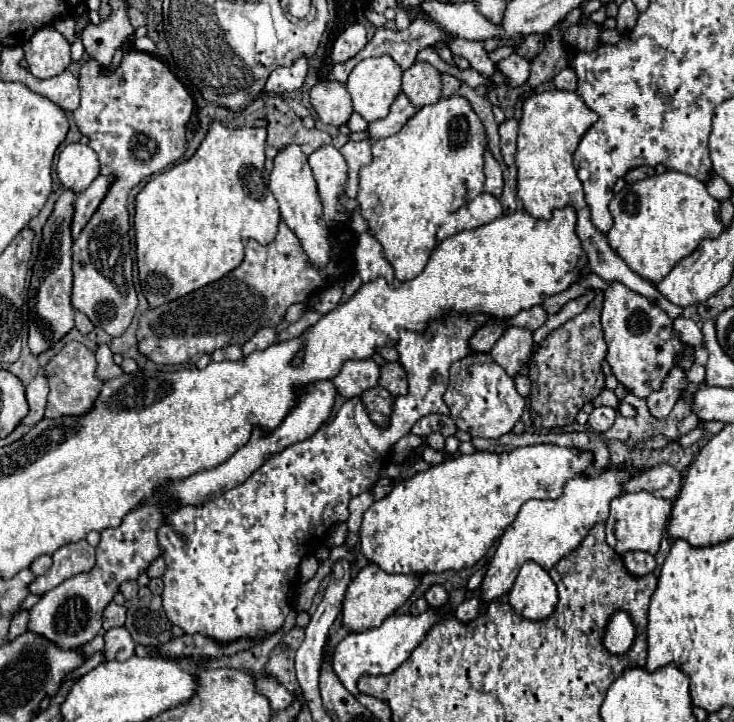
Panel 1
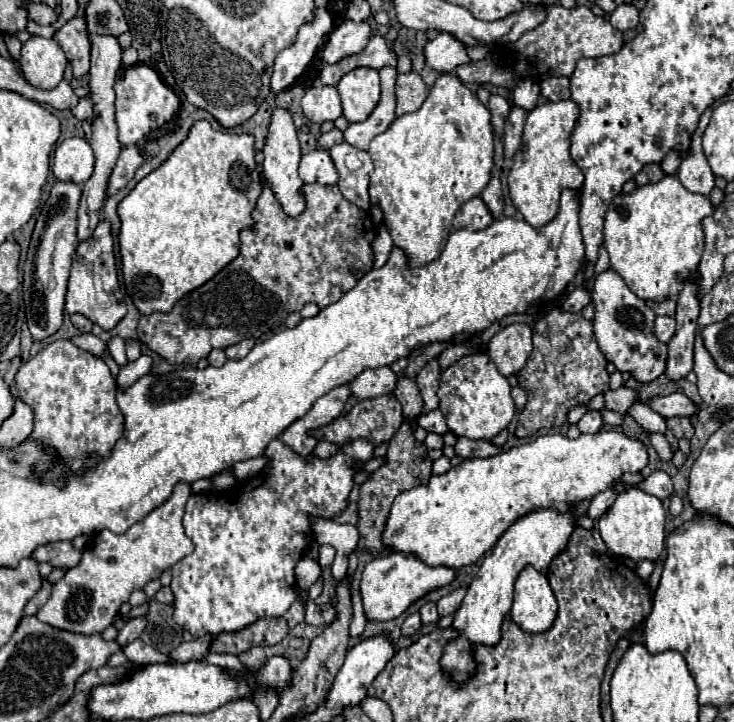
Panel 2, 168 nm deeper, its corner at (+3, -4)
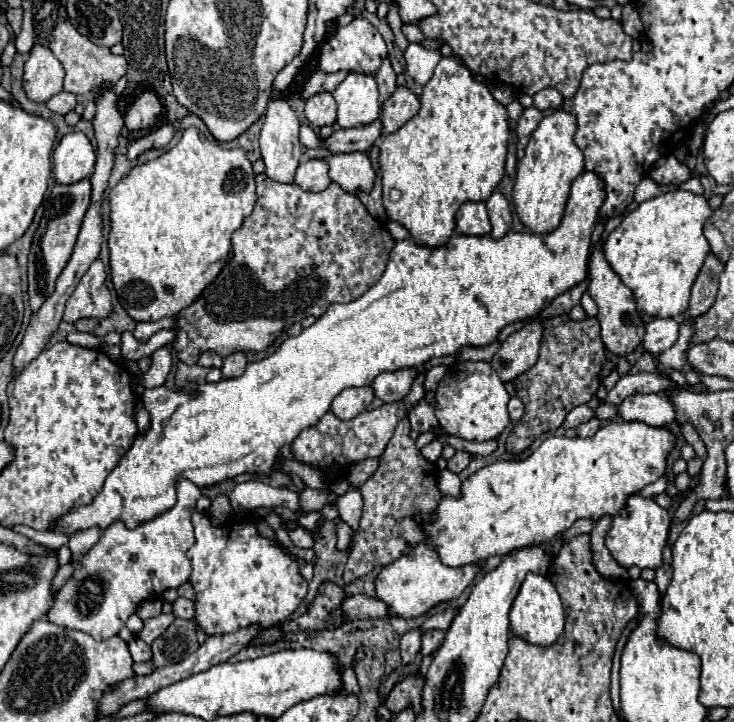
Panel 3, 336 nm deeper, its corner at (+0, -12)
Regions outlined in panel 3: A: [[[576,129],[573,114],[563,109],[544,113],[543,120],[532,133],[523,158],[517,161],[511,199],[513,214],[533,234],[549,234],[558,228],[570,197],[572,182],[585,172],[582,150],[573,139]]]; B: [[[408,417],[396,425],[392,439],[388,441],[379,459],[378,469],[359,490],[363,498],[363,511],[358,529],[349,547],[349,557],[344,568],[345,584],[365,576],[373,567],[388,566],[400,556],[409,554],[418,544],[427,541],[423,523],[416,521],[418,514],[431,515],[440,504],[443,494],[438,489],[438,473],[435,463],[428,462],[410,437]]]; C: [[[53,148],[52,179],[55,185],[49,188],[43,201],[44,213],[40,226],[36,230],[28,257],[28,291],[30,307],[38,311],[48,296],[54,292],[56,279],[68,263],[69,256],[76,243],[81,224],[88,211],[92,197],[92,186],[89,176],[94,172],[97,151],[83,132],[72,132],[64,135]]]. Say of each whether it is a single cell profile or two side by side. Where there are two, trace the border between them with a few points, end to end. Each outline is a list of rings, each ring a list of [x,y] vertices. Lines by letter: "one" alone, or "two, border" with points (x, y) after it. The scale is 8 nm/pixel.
A: one
B: one
C: two, border (88, 179), (82, 178), (74, 183), (66, 184), (55, 182)

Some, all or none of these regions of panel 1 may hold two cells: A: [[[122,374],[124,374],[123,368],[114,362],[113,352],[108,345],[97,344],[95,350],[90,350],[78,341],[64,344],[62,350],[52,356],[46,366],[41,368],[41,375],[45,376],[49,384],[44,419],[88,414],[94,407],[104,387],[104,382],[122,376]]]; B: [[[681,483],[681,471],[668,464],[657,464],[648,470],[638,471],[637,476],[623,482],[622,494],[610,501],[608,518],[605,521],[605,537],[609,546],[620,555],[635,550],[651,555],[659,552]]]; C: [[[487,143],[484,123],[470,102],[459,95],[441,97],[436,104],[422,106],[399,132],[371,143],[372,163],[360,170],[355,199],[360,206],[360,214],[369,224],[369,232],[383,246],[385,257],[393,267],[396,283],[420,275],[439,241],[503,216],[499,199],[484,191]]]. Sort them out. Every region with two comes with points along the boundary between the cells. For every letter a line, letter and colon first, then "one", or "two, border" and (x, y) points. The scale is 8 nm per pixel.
A: two, border (93, 350), (96, 360), (95, 374), (104, 381)
B: two, border (622, 493), (644, 489), (658, 497), (672, 501)
C: two, border (483, 191), (454, 211), (444, 221), (436, 232), (436, 237), (439, 240)

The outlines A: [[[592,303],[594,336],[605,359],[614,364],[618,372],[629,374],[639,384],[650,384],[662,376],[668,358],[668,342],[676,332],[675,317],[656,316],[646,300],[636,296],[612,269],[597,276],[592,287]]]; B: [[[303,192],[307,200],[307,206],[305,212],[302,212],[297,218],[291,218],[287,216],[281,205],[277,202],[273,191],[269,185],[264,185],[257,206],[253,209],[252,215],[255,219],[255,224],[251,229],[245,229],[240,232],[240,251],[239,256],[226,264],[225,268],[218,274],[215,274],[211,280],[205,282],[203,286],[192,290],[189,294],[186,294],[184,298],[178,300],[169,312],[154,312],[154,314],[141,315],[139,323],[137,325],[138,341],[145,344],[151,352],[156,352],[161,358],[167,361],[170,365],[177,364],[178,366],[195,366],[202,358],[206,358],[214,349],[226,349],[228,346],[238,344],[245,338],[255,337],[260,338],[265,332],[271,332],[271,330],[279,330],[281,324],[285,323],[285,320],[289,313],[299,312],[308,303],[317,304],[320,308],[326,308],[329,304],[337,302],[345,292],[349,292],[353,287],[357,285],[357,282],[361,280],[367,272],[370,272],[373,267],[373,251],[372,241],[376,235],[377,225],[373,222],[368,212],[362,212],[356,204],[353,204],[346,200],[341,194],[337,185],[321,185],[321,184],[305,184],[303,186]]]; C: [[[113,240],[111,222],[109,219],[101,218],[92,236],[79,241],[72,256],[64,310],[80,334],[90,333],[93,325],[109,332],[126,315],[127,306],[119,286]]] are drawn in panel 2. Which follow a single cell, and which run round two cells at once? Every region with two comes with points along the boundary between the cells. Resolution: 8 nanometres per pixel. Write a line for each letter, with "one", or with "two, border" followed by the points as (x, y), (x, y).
A: two, border (656, 316), (653, 320), (653, 333), (662, 342), (667, 344)
B: one
C: two, border (69, 316), (73, 313), (82, 313), (94, 324)

